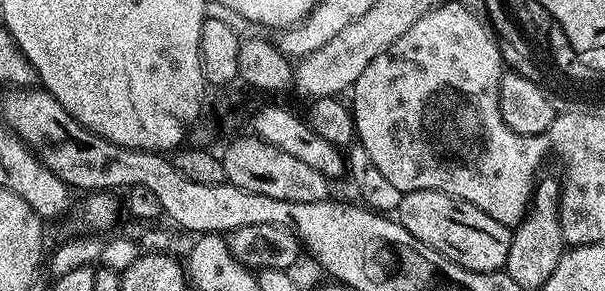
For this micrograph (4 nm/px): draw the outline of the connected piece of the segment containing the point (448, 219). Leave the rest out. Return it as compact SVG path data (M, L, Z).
M414 190L403 193L400 199L398 223L418 242L430 246L450 262L471 272L499 272L508 263L513 229L490 218L478 206L434 190Z

